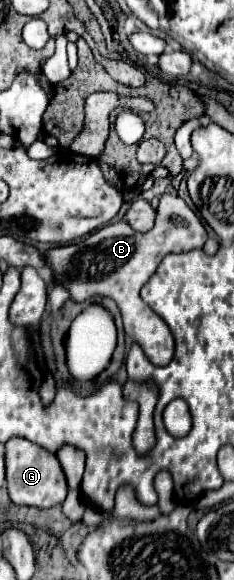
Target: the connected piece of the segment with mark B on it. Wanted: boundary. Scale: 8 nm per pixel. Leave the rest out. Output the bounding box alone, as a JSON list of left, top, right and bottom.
[43,194,207,366]

